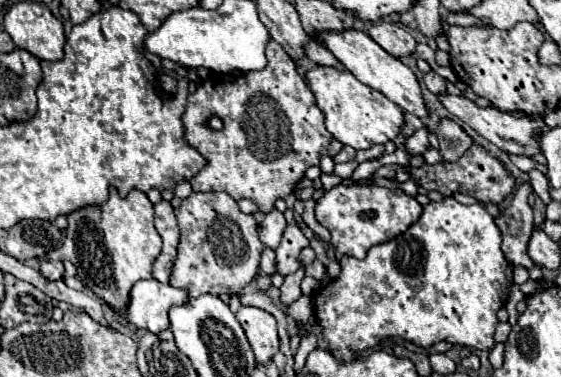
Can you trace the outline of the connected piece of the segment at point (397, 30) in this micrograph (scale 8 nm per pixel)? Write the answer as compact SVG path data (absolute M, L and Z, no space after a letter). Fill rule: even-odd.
M372 23L368 27L368 35L392 57L404 57L404 55L412 55L416 49L416 41L414 37L398 23Z

